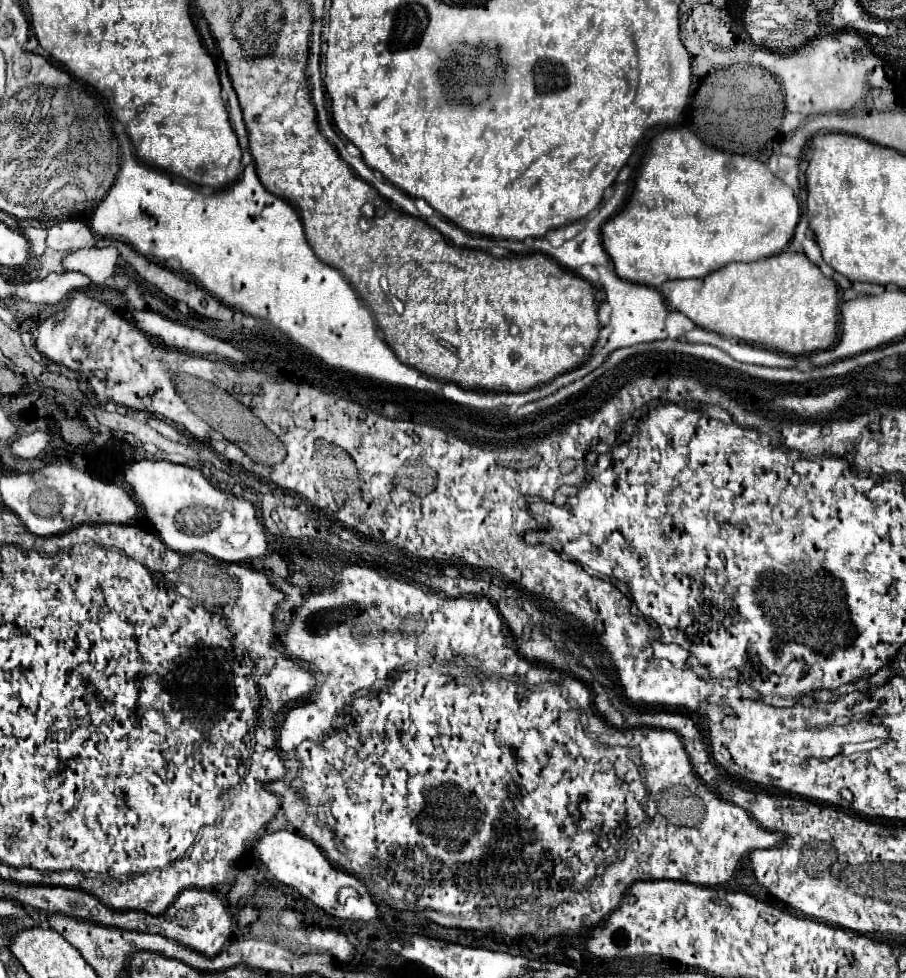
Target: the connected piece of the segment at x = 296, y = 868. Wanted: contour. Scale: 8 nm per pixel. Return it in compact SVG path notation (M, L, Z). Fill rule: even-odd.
M276 831L272 835L264 835L254 851L258 853L258 859L268 867L268 871L284 885L292 885L298 893L308 897L312 903L322 907L326 913L340 917L340 919L352 919L352 921L374 921L380 919L380 913L362 881L358 881L354 875L348 875L346 871L334 867L328 863L328 859L322 855L322 851L306 837L290 833L290 831ZM340 887L354 887L362 899L348 899L344 905L336 901L336 891Z

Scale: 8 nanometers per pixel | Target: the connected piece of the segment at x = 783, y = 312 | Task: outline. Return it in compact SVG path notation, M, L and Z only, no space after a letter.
M782 251L754 263L728 263L702 281L666 281L660 293L672 309L684 313L702 329L794 357L828 349L836 339L836 283L824 277L804 253Z

